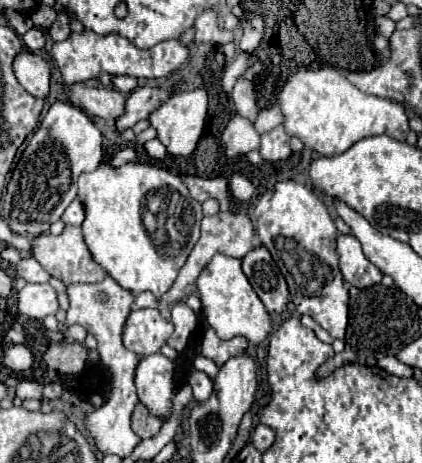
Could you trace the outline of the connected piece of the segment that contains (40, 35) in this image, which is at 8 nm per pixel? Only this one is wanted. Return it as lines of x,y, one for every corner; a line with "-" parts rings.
33,28
22,36
22,40
27,44
29,50
41,50
45,46
45,34
47,30

